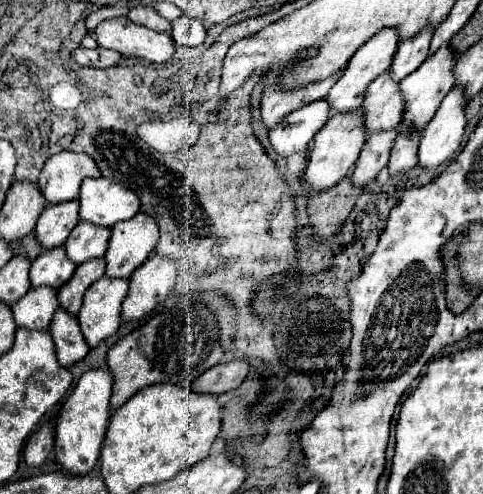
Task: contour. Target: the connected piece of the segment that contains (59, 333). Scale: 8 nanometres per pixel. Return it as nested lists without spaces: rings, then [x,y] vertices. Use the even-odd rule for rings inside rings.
[[[61,308],[53,316],[49,332],[51,332],[55,352],[57,352],[57,360],[61,366],[71,366],[73,362],[79,362],[81,358],[87,356],[89,346],[83,340],[77,318],[69,316]]]

